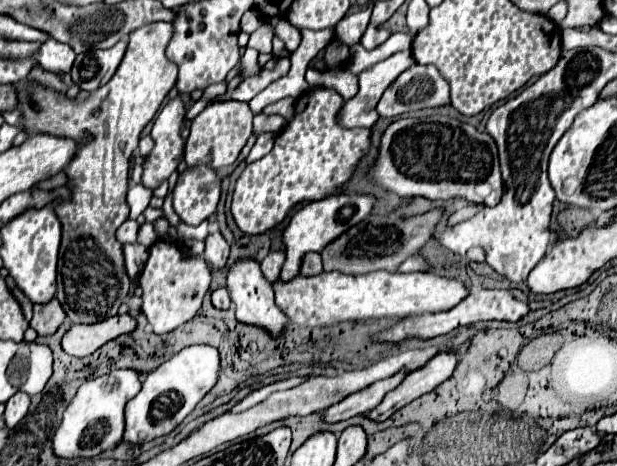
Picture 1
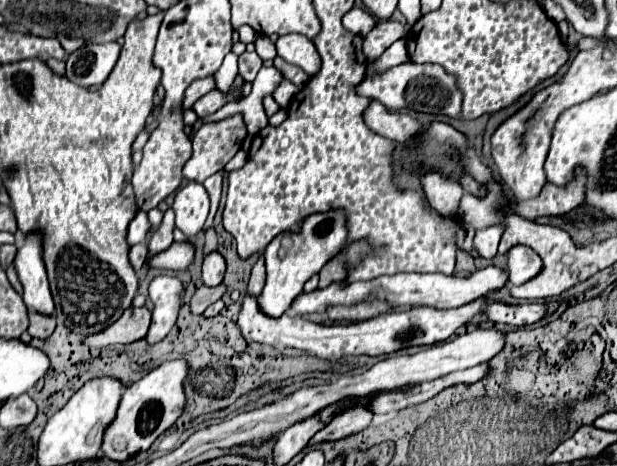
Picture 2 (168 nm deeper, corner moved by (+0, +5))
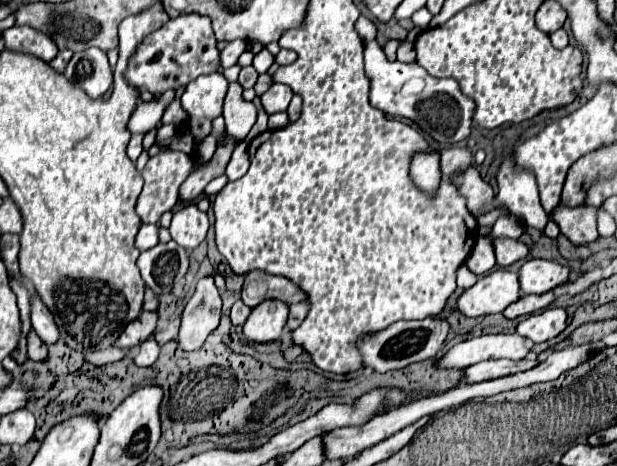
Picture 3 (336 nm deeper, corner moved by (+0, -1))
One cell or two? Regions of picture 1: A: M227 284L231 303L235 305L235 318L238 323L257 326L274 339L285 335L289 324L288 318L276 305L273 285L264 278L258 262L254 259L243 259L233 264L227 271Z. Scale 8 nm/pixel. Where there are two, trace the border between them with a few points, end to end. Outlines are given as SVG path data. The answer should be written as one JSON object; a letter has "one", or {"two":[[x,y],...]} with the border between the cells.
{"A":"one"}

